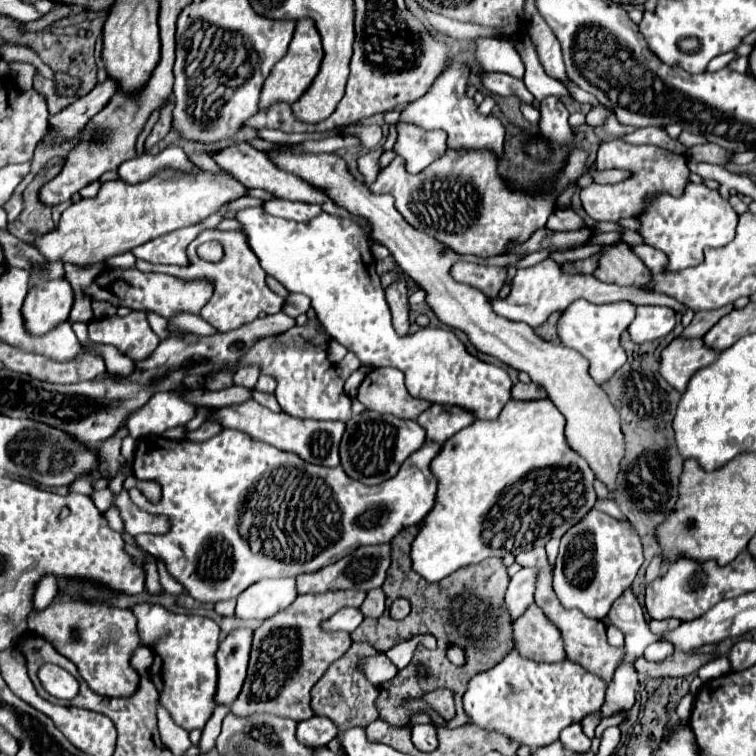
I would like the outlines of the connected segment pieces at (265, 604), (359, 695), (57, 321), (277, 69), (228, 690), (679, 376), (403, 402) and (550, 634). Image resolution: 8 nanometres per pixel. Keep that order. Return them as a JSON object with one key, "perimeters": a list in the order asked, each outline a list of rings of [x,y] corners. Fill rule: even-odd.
{"perimeters":[[[[274,578],[260,580],[248,586],[236,604],[236,618],[242,620],[268,620],[276,612],[288,608],[296,598],[294,578]]],[[[354,642],[350,646],[350,650],[336,660],[336,664],[332,664],[324,676],[316,682],[316,686],[312,688],[312,710],[318,716],[326,716],[332,718],[334,724],[338,726],[338,732],[342,732],[344,728],[366,728],[372,720],[378,718],[378,710],[374,706],[374,700],[378,696],[378,688],[368,684],[366,676],[360,672],[360,668],[356,666],[356,660],[362,660],[366,656],[376,656],[378,652],[368,644],[368,642]],[[354,704],[354,710],[352,710]]],[[[68,280],[40,282],[32,286],[22,304],[26,332],[30,336],[44,336],[52,332],[52,328],[58,328],[68,320],[72,304],[74,294]]],[[[304,18],[296,24],[296,32],[292,38],[292,44],[288,48],[288,54],[272,68],[268,80],[264,82],[264,88],[260,92],[260,104],[258,108],[270,108],[276,102],[286,102],[286,104],[294,104],[312,84],[312,80],[316,78],[318,70],[320,70],[320,62],[324,58],[324,50],[322,50],[322,42],[320,42],[320,34],[316,30],[316,26],[312,24],[312,20]]],[[[238,628],[230,632],[218,646],[216,664],[218,664],[218,688],[214,702],[218,706],[230,706],[246,678],[248,654],[250,654],[250,640],[252,630]]],[[[674,338],[664,350],[660,360],[660,374],[678,392],[686,390],[688,380],[700,368],[710,366],[716,360],[716,352],[706,348],[702,338]]],[[[372,368],[356,396],[368,410],[394,414],[404,420],[416,420],[426,408],[426,400],[412,398],[404,386],[404,374],[396,368]]],[[[532,604],[512,624],[514,650],[520,656],[536,662],[560,662],[564,660],[564,642],[556,626],[548,624],[548,618],[536,604]]]]}

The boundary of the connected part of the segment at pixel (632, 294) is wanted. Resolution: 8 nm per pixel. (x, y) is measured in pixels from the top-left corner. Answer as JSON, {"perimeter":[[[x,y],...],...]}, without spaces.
{"perimeter":[[[546,258],[544,262],[532,266],[532,268],[526,268],[526,270],[518,270],[514,280],[512,280],[512,288],[510,288],[510,294],[506,298],[494,298],[490,300],[494,312],[502,318],[508,318],[508,320],[516,320],[516,322],[526,322],[528,326],[536,328],[540,324],[546,322],[546,318],[552,314],[552,312],[562,312],[568,308],[568,304],[572,304],[574,300],[578,298],[586,298],[594,304],[606,304],[606,302],[616,302],[616,300],[628,300],[628,302],[634,302],[634,304],[660,304],[660,306],[670,306],[672,310],[676,312],[684,312],[686,308],[666,296],[666,294],[660,294],[660,292],[644,292],[644,290],[638,290],[634,287],[622,287],[616,284],[602,284],[600,280],[596,280],[594,276],[584,276],[584,274],[564,274],[560,272],[560,266],[556,262],[552,262],[550,258]]]}

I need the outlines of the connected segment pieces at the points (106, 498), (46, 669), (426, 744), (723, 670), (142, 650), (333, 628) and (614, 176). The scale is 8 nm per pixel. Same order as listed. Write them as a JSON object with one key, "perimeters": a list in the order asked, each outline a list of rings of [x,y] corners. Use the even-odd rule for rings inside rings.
{"perimeters":[[[[106,488],[104,490],[94,490],[92,492],[92,500],[94,500],[94,504],[96,504],[96,508],[100,512],[106,512],[110,508],[110,504],[112,504],[112,494]]],[[[42,665],[37,676],[41,684],[44,684],[44,688],[56,698],[74,698],[78,694],[78,682],[57,665]]],[[[416,724],[412,726],[411,740],[418,750],[432,752],[438,746],[435,726],[431,724]],[[416,732],[420,732],[420,736],[416,736]]],[[[716,658],[716,660],[710,660],[708,664],[704,664],[704,668],[700,668],[698,676],[702,682],[710,682],[718,676],[724,676],[730,672],[730,664],[726,658]]],[[[140,646],[140,648],[136,650],[136,654],[132,654],[132,668],[134,668],[140,676],[146,676],[150,664],[152,664],[152,652],[148,652],[146,646]]],[[[342,608],[334,616],[324,620],[324,624],[320,624],[320,626],[324,628],[324,632],[348,632],[350,634],[350,632],[354,632],[354,628],[360,626],[362,620],[364,620],[364,616],[358,608]]],[[[608,170],[608,172],[594,172],[594,182],[598,184],[614,184],[620,180],[626,180],[628,172],[624,170]]]]}

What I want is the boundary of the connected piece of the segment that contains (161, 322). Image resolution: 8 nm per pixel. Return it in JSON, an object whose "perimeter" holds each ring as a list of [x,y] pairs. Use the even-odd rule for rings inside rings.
{"perimeter":[[[148,312],[146,316],[152,330],[154,330],[160,340],[162,341],[168,338],[167,321],[153,312]]]}

